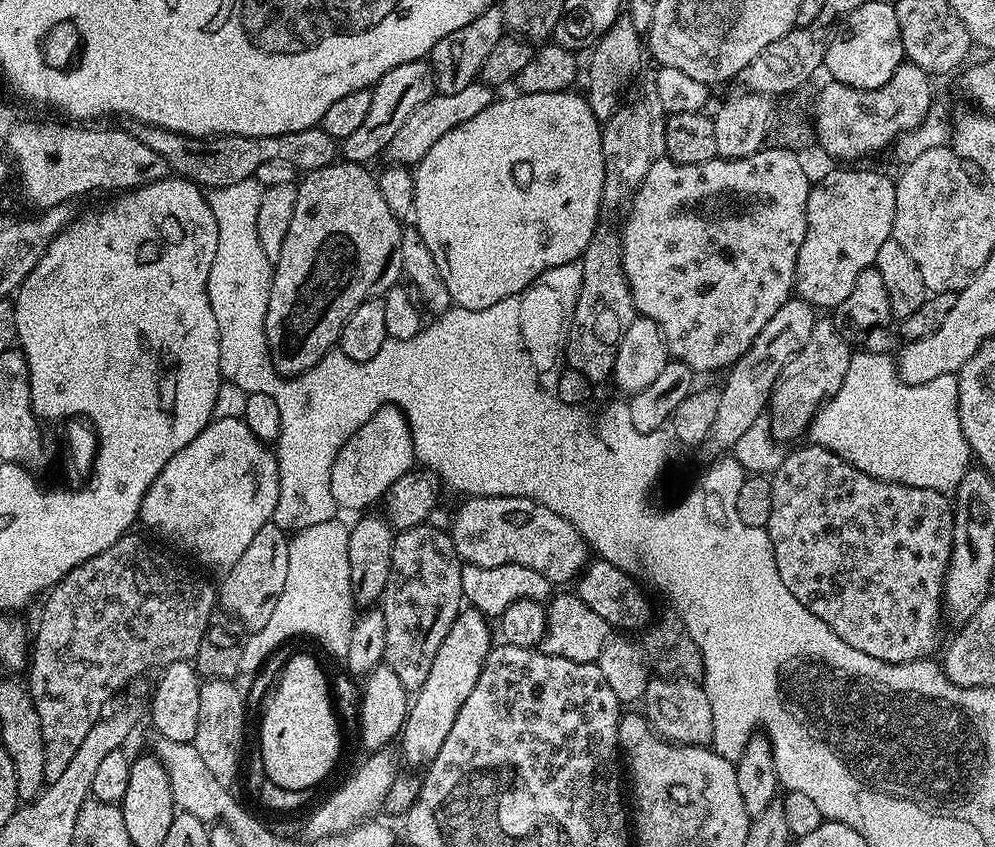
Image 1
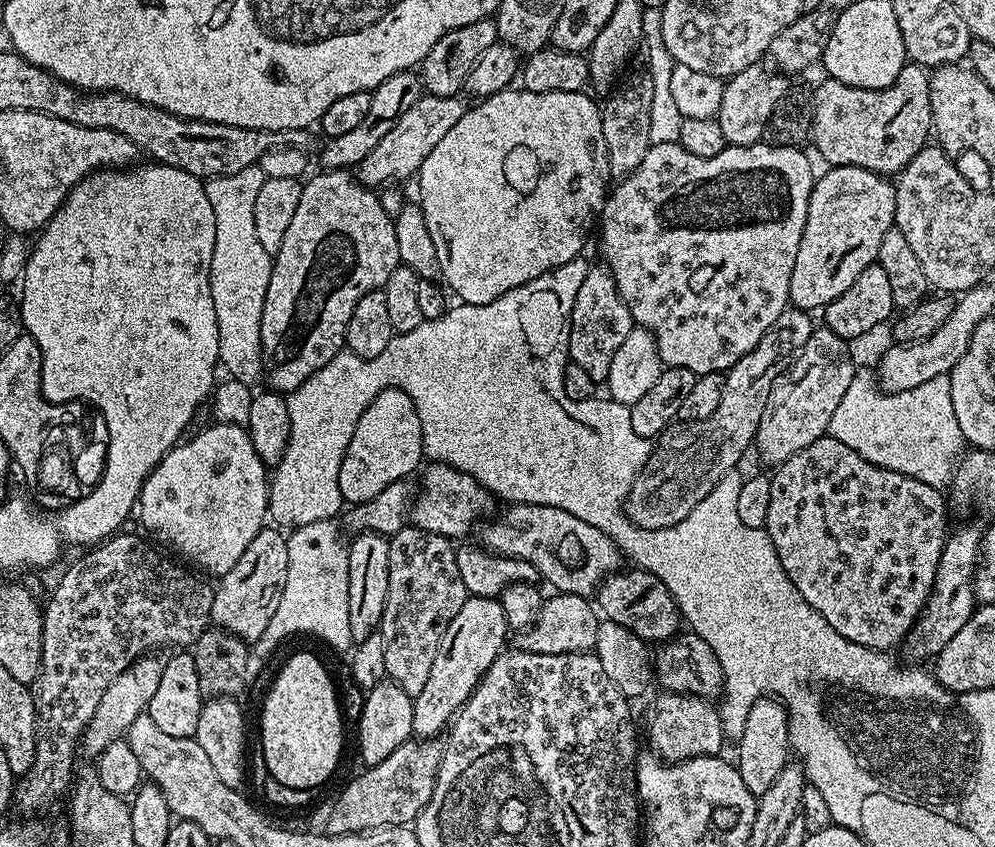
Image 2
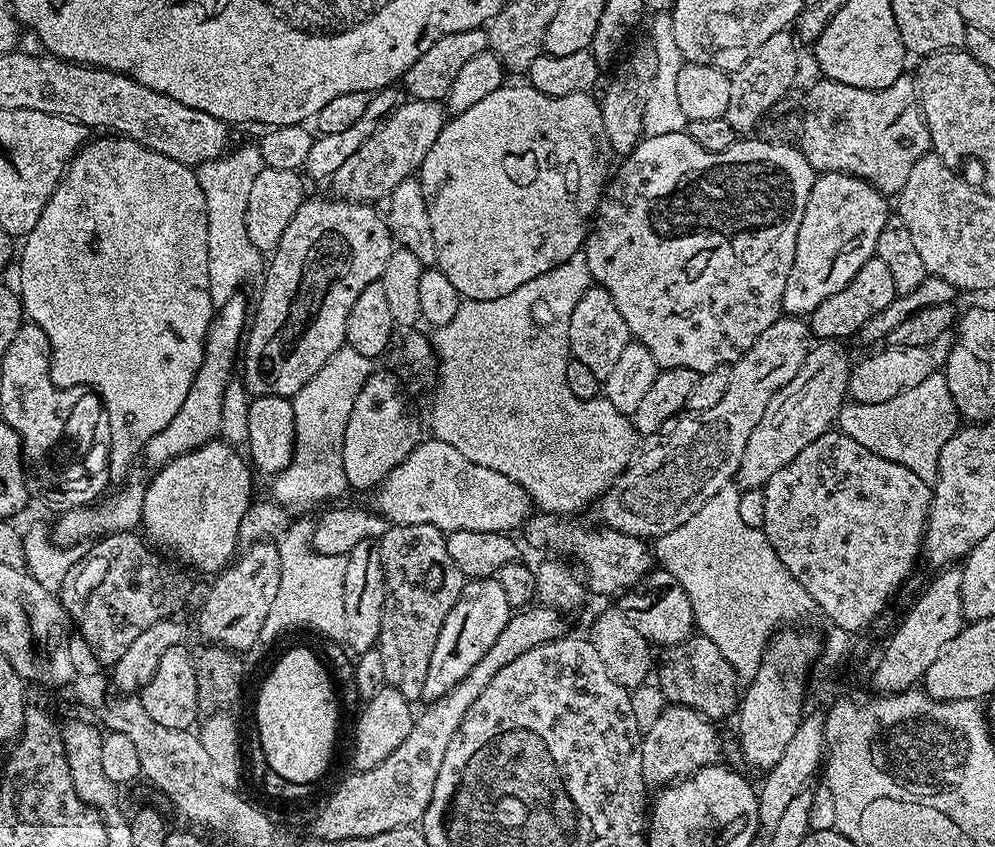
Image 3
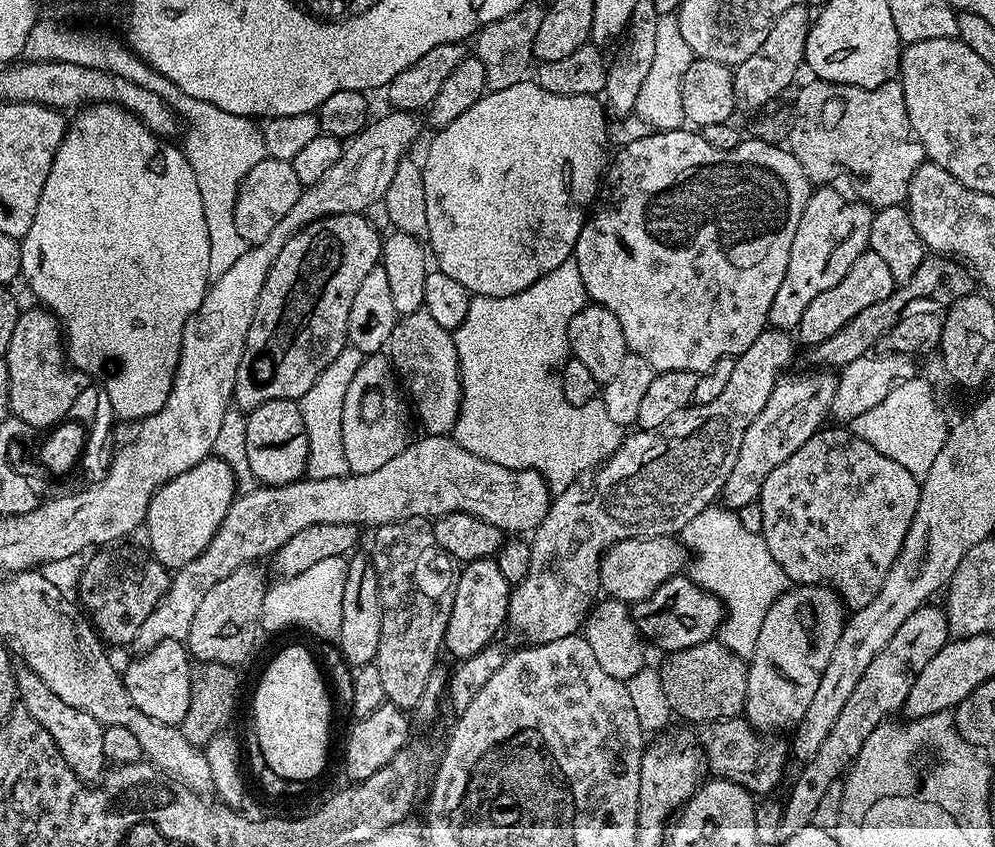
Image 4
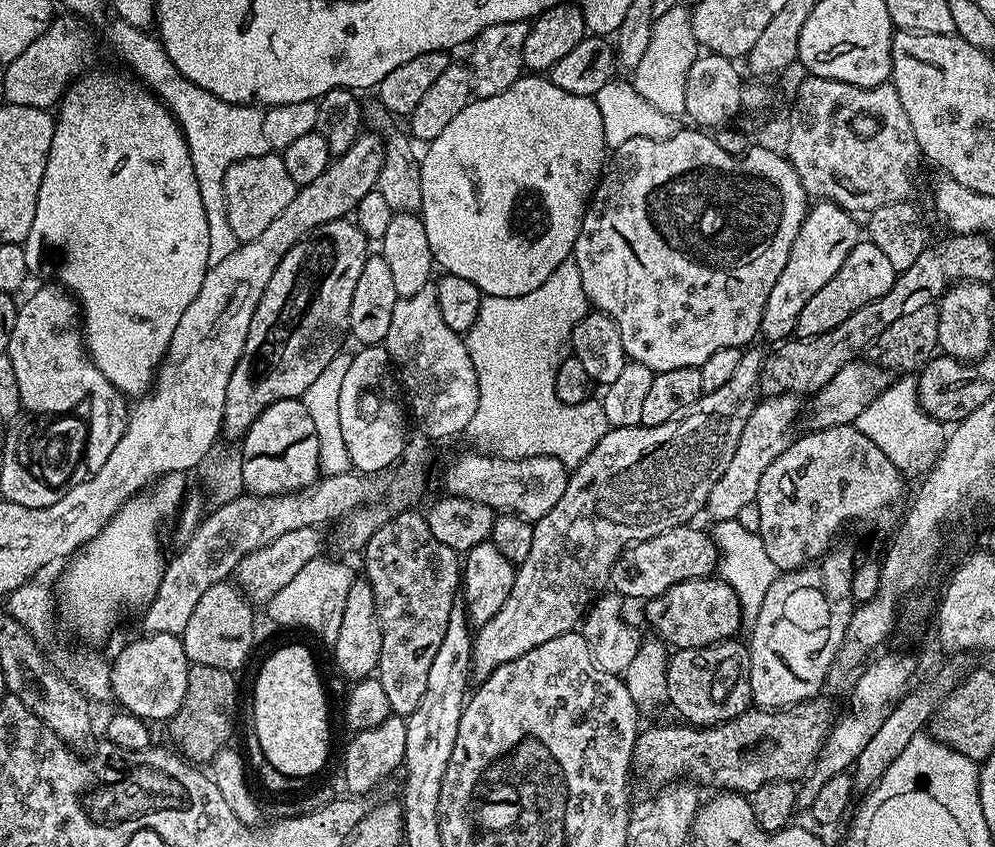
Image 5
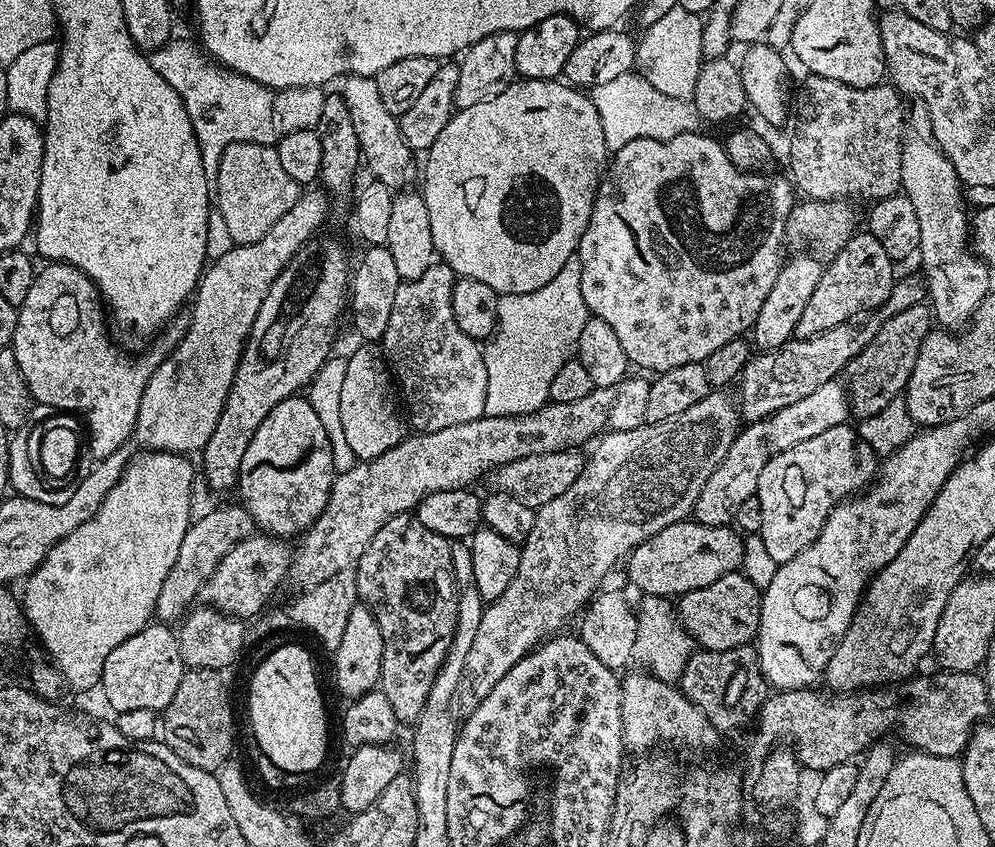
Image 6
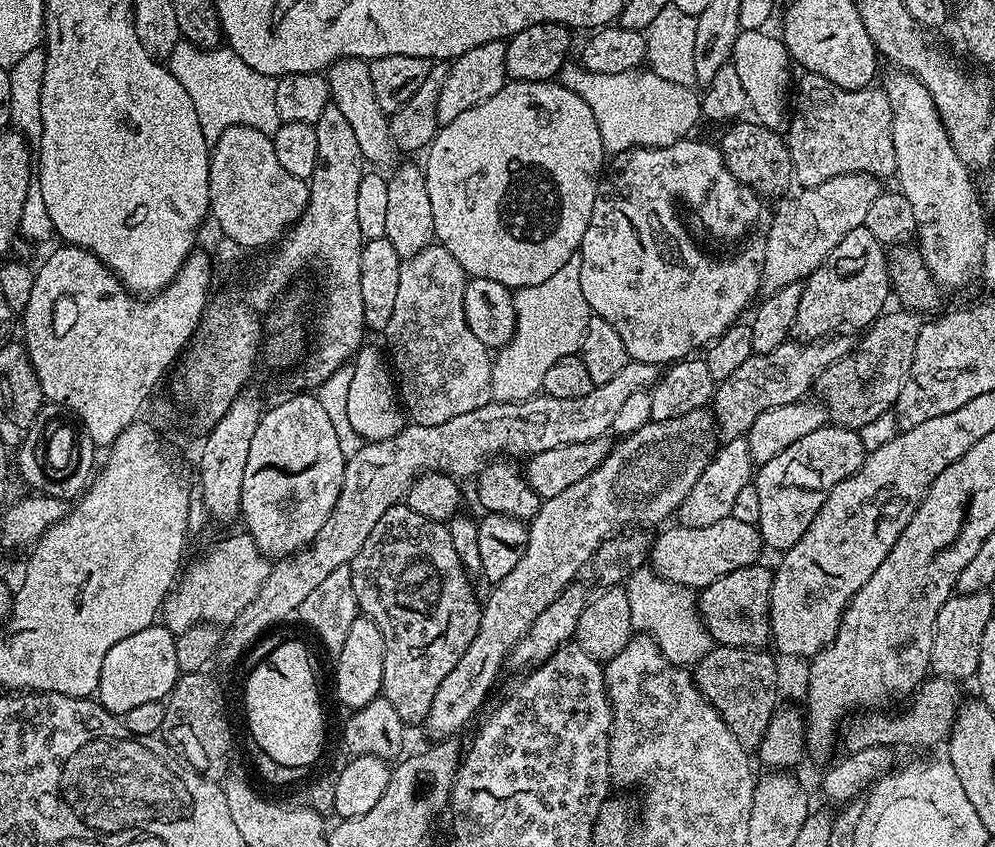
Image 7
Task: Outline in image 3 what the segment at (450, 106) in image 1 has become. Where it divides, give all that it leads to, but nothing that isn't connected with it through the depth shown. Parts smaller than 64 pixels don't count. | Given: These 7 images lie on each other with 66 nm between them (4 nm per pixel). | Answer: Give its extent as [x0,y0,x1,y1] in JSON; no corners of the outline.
[330,99,446,205]

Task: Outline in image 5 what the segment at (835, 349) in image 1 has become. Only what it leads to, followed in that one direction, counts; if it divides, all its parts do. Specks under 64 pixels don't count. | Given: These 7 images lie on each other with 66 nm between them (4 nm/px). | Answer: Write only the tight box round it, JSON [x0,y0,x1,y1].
[706,396,801,521]

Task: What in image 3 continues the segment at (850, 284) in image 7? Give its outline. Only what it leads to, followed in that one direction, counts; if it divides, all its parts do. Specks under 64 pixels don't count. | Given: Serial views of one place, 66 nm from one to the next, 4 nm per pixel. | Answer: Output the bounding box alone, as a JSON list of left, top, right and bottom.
[806,255,897,342]

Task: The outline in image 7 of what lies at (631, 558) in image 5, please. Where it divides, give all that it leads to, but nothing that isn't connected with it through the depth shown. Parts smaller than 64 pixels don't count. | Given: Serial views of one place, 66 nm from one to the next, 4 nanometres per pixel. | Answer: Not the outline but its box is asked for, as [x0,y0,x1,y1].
[650,515,761,590]

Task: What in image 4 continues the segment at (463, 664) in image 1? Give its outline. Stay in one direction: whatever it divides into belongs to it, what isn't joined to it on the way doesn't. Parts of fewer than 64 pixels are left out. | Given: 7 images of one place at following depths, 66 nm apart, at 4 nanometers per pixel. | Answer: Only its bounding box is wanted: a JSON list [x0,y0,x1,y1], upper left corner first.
[443,559,510,661]

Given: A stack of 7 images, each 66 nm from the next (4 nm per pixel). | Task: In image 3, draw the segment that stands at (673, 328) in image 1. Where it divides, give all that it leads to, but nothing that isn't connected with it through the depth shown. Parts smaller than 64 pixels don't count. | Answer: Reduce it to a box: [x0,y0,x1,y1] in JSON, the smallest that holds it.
[582,131,814,373]

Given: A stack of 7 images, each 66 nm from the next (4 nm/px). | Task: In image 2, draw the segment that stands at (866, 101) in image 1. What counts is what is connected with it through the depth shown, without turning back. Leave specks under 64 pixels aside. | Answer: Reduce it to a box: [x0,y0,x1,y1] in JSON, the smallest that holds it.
[811,62,933,177]

